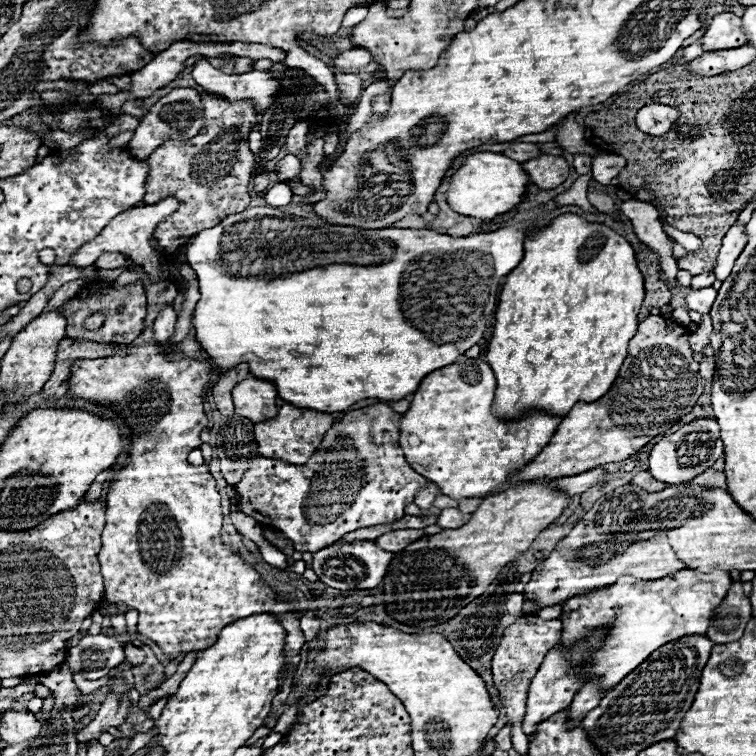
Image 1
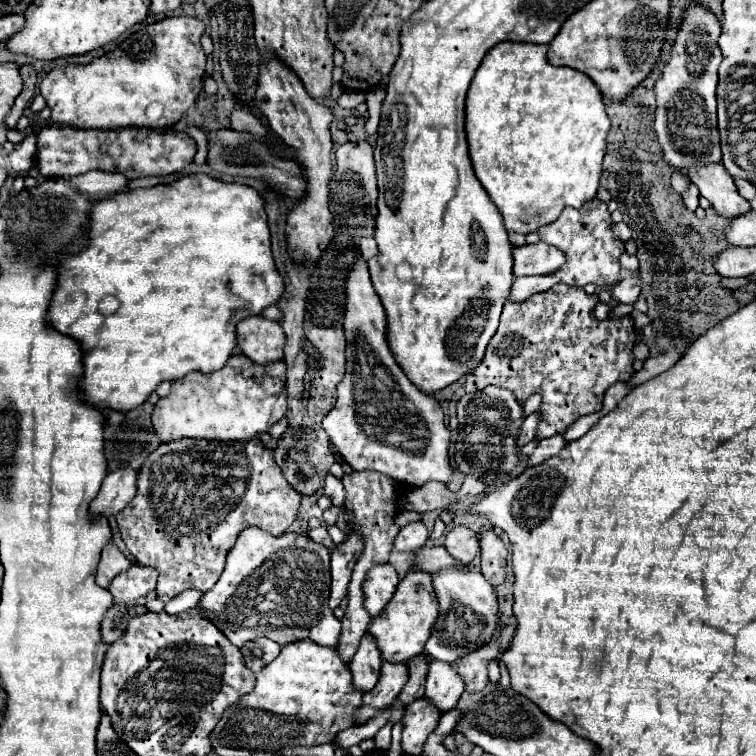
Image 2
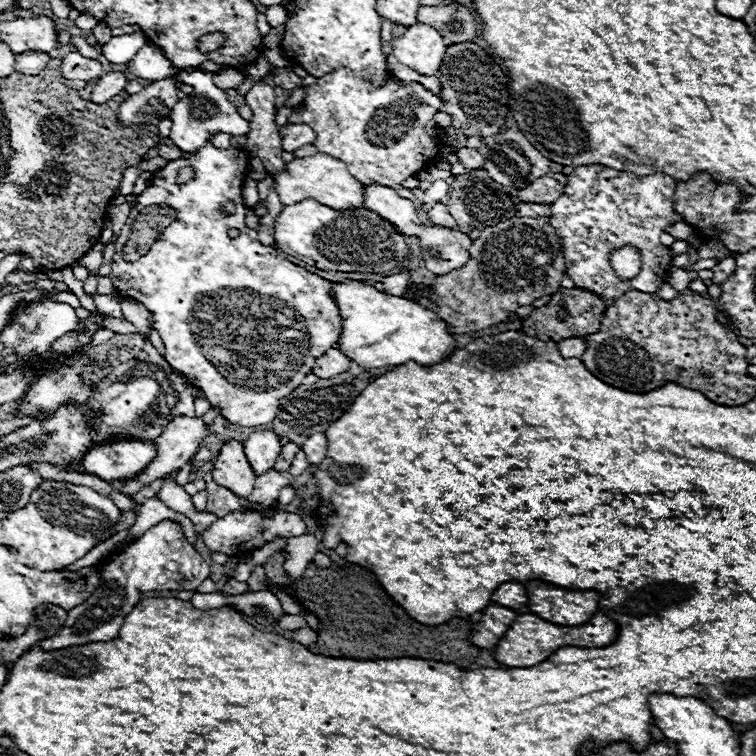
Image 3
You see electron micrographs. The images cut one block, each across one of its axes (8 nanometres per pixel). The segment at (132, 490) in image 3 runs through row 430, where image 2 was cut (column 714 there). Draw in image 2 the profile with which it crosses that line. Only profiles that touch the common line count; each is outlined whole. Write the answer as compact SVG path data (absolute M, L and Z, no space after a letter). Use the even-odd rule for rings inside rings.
M706 164L706 166L694 166L694 168L682 168L682 174L686 174L700 190L700 196L708 198L712 208L724 216L724 218L736 218L750 210L748 200L744 200L728 170L718 164Z

